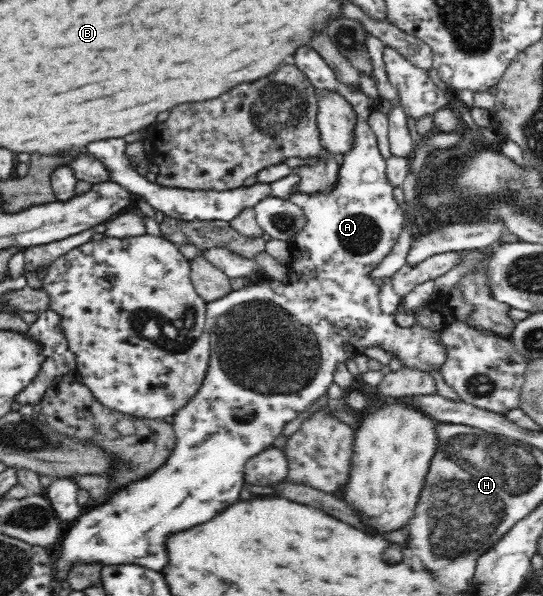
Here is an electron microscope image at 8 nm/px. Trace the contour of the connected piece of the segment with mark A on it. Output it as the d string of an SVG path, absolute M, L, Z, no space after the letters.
M300 46L293 54L292 58L293 63L296 67L304 72L308 79L311 81L311 84L317 90L327 90L327 91L339 91L349 104L353 107L353 110L356 114L355 128L353 128L353 138L351 148L347 149L346 153L342 154L342 162L340 164L340 169L338 172L338 177L336 178L335 184L332 186L332 189L328 191L321 192L312 192L312 193L303 193L299 190L296 190L294 183L295 179L292 175L287 175L275 182L271 183L255 183L254 185L245 187L245 188L235 188L235 190L223 190L217 192L215 190L187 190L184 188L175 188L171 186L163 186L157 182L149 181L145 175L141 175L135 165L131 163L129 155L127 155L127 143L123 138L117 138L117 140L99 140L99 142L93 142L93 144L87 144L88 152L92 154L103 166L108 174L108 180L120 184L123 188L126 188L128 191L131 191L135 196L139 196L145 200L147 204L150 204L155 210L161 211L165 216L176 218L177 220L182 221L193 221L201 220L203 222L209 222L211 220L223 220L230 221L232 218L235 218L239 214L240 210L243 210L245 207L254 207L257 202L261 202L263 198L282 198L283 200L288 200L293 204L296 204L304 214L305 224L295 233L295 236L287 242L289 245L289 258L288 261L284 262L286 268L286 278L285 280L278 280L270 277L270 279L265 279L261 283L247 283L243 288L239 290L234 290L223 296L219 300L213 300L209 303L206 303L206 323L205 323L205 335L210 338L210 362L206 375L204 376L203 382L197 391L197 394L189 400L189 403L183 408L180 408L173 415L172 427L174 428L176 434L176 445L171 453L171 456L167 459L164 466L159 468L159 471L151 474L149 478L145 480L139 480L139 482L133 482L129 484L127 488L123 490L117 490L113 496L109 496L104 503L100 505L95 505L94 507L87 506L84 508L83 513L75 524L71 525L66 534L63 536L62 543L62 554L61 558L58 561L57 574L58 578L65 579L66 574L68 573L69 567L75 561L83 561L85 563L99 562L103 563L103 566L107 565L123 565L123 564L135 564L140 567L149 568L155 572L163 573L163 570L167 568L169 564L169 551L167 551L167 540L169 536L173 534L179 534L179 532L185 532L185 530L191 530L199 524L205 524L209 520L213 520L217 514L221 514L223 510L227 510L229 506L233 506L237 500L239 500L239 492L244 484L244 468L246 467L247 461L251 460L253 456L261 454L267 448L271 447L274 440L279 438L281 431L289 422L293 422L299 414L303 414L307 408L311 408L318 400L323 398L323 395L328 394L329 386L333 384L333 378L335 378L335 371L337 370L339 364L347 365L349 360L354 359L356 356L365 355L365 351L370 348L380 348L383 352L387 353L389 356L395 356L397 360L405 367L405 369L421 372L439 372L443 369L443 366L447 363L447 346L443 343L442 332L436 329L431 329L427 326L414 327L414 328L403 328L399 326L399 323L395 321L395 314L384 313L381 309L381 302L379 301L379 292L381 292L381 287L376 285L373 281L374 278L371 277L371 272L391 254L395 242L401 238L401 233L404 229L405 224L405 207L403 204L400 204L395 199L393 195L394 186L391 185L389 181L389 175L387 175L387 165L390 163L389 158L385 158L379 150L377 145L377 136L375 132L371 129L369 125L369 118L371 114L376 110L376 107L379 106L379 98L373 99L371 96L367 95L361 87L353 87L353 85L347 85L343 81L339 81L335 76L335 70L333 70L327 61L312 47Z

